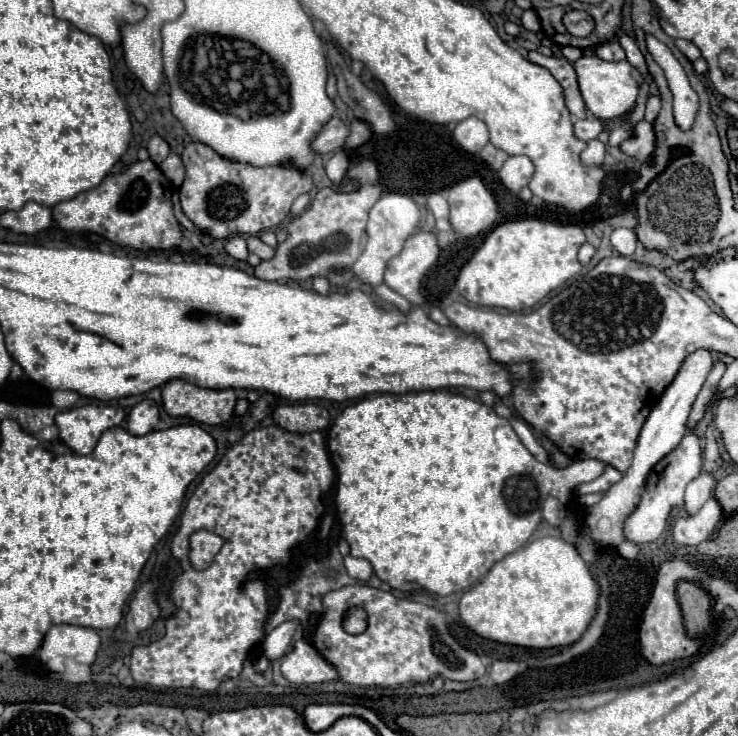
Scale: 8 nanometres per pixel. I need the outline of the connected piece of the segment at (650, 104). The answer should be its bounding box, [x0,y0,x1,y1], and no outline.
[644,96,660,124]

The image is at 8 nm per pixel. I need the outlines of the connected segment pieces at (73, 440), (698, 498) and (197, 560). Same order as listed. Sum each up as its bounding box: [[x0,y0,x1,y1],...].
[[56,404,124,454],[684,472,716,516],[190,530,226,568]]

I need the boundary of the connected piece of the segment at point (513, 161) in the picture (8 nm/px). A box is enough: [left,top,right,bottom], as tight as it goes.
[498,156,534,194]

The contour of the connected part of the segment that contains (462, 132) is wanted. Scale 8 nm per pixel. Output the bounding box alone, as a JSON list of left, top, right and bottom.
[454,116,488,154]

